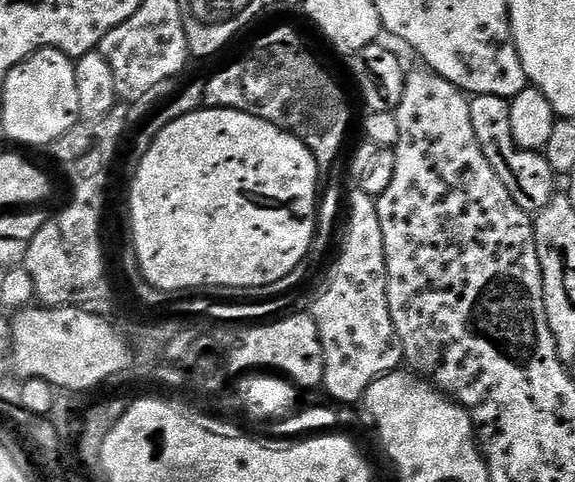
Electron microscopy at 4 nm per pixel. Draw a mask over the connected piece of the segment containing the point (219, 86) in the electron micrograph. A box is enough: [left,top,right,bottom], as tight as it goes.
[203,28,351,169]

